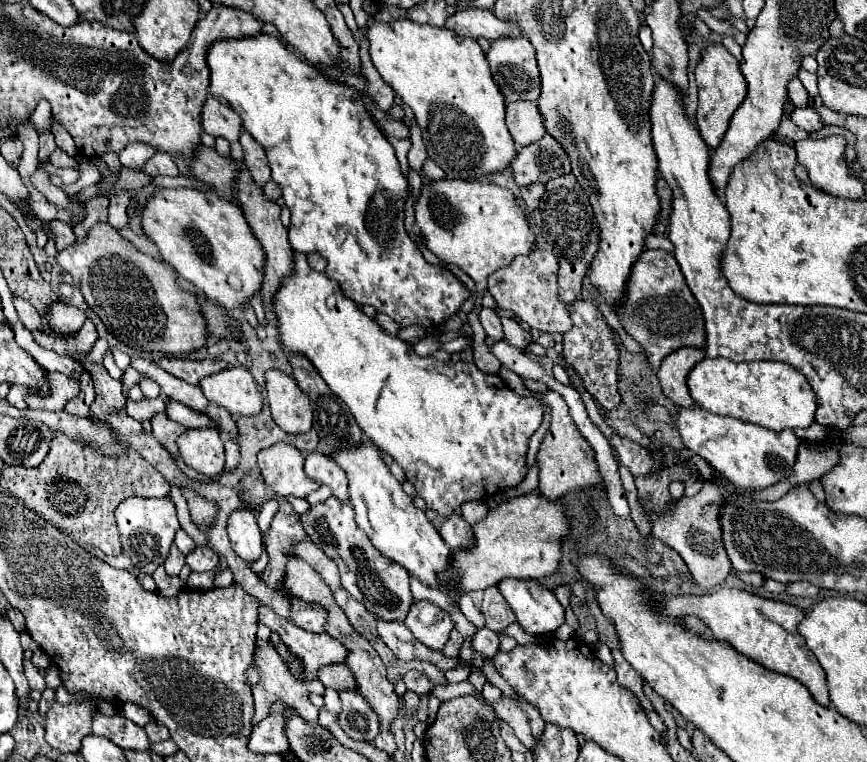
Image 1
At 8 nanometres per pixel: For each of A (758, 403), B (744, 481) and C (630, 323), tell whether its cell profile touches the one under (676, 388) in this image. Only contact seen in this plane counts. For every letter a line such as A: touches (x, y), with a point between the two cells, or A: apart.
A: touches (686, 382)
B: touches (686, 407)
C: touches (675, 350)

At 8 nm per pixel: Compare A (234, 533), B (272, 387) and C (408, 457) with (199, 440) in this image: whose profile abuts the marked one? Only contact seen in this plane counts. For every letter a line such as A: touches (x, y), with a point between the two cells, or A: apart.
A: apart
B: apart
C: apart

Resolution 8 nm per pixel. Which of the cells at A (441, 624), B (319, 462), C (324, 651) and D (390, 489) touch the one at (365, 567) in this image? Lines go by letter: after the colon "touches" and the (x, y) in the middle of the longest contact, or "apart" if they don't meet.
A: touches (408, 611)
B: touches (339, 500)
C: apart
D: touches (373, 544)

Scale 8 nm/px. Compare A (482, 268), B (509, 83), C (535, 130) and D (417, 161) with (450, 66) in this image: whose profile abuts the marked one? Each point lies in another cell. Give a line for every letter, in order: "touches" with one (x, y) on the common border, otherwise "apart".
A: touches (464, 179)
B: touches (493, 79)
C: touches (507, 127)
D: touches (422, 137)

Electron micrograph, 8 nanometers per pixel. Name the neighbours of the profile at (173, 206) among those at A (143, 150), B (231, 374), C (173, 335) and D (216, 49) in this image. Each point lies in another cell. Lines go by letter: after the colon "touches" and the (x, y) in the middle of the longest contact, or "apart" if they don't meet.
A: apart
B: apart
C: touches (172, 267)
D: apart

